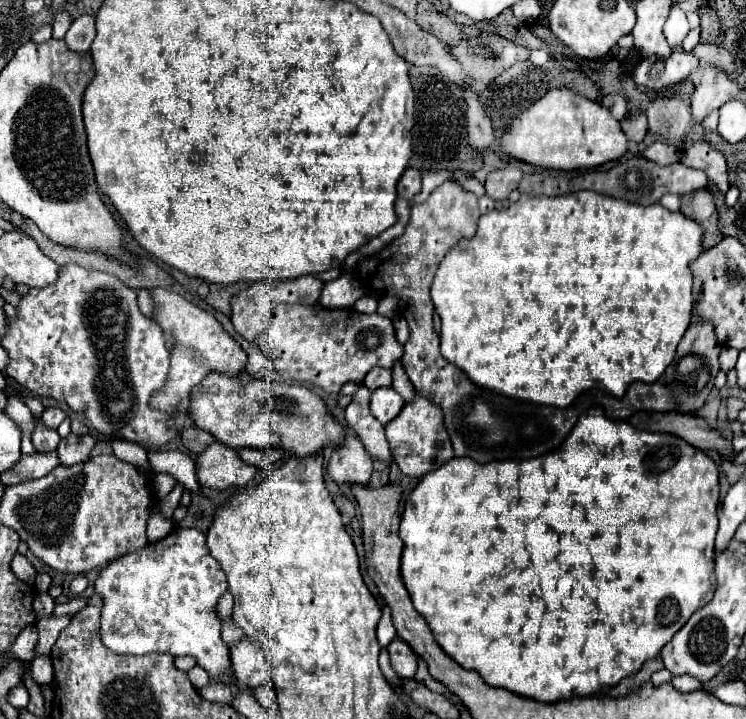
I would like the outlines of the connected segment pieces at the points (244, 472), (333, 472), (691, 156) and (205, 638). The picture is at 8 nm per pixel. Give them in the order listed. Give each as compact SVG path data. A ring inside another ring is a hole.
M222 442L208 446L196 462L196 476L204 488L226 490L250 484L258 474L258 468L242 462L238 452Z
M350 436L338 444L328 460L328 474L338 484L368 484L372 474L372 458L364 444Z
M696 142L690 150L686 150L680 158L682 164L706 172L706 176L718 186L720 192L728 192L730 182L728 182L728 168L724 156L714 150L708 142Z
M176 530L166 538L146 544L140 550L128 552L114 560L96 580L96 592L104 598L102 608L102 642L116 654L150 654L166 652L172 656L194 656L198 666L204 668L210 676L210 682L222 682L222 676L234 678L230 652L224 640L220 638L220 618L216 616L216 604L226 592L226 576L220 564L212 560L206 548L206 536L200 530Z

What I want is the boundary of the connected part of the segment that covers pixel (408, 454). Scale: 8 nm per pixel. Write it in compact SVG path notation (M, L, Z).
M416 394L414 402L406 404L402 412L384 426L384 430L392 458L396 460L400 470L410 478L422 478L424 474L440 468L442 464L454 458L448 432L444 432L444 424L440 420L440 408L436 408L436 404L432 404L430 400L424 400L420 394Z

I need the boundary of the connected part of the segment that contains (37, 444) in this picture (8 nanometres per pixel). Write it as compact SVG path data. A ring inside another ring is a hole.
M36 420L38 424L34 424L34 432L32 432L32 444L38 452L52 452L56 450L56 444L60 442L60 436L56 430L46 428L44 424L40 424L40 420Z

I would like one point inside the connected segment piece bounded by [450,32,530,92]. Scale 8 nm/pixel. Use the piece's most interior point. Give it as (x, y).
(487, 56)

